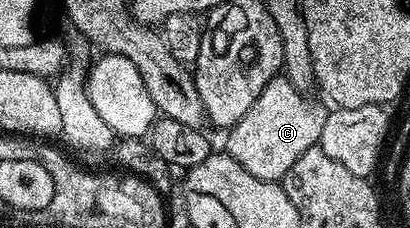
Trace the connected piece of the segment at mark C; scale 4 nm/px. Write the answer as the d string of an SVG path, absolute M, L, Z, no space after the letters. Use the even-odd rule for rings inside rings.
M277 75L266 85L246 115L229 129L225 152L260 181L283 180L299 155L319 144L329 115L325 104L308 99L289 83L287 77Z

